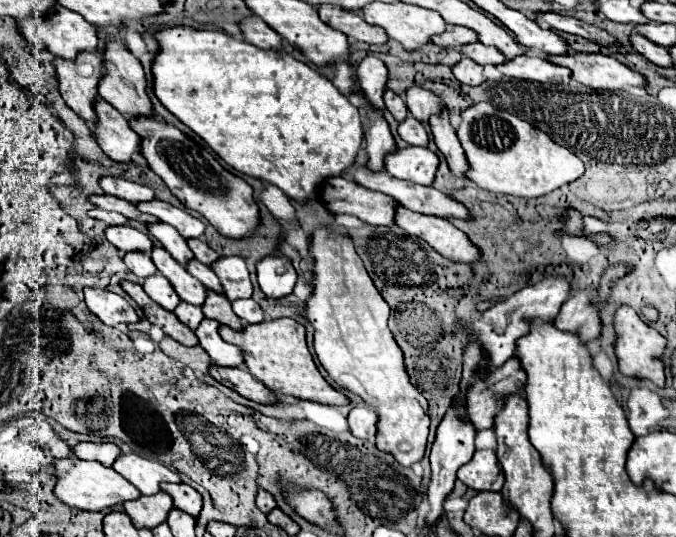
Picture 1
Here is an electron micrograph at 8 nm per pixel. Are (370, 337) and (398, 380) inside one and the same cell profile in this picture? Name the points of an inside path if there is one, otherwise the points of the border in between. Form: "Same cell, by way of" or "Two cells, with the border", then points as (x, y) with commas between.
Same cell, by way of (384, 359)

